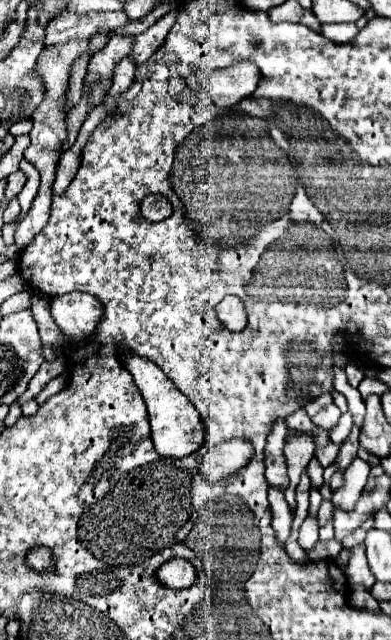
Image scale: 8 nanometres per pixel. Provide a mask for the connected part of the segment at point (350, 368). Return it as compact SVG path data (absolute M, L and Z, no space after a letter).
M348 364L344 370L346 370L346 374L348 374L348 384L350 384L352 388L358 388L360 380L364 378L362 368L358 368L358 366L354 366L354 364Z

